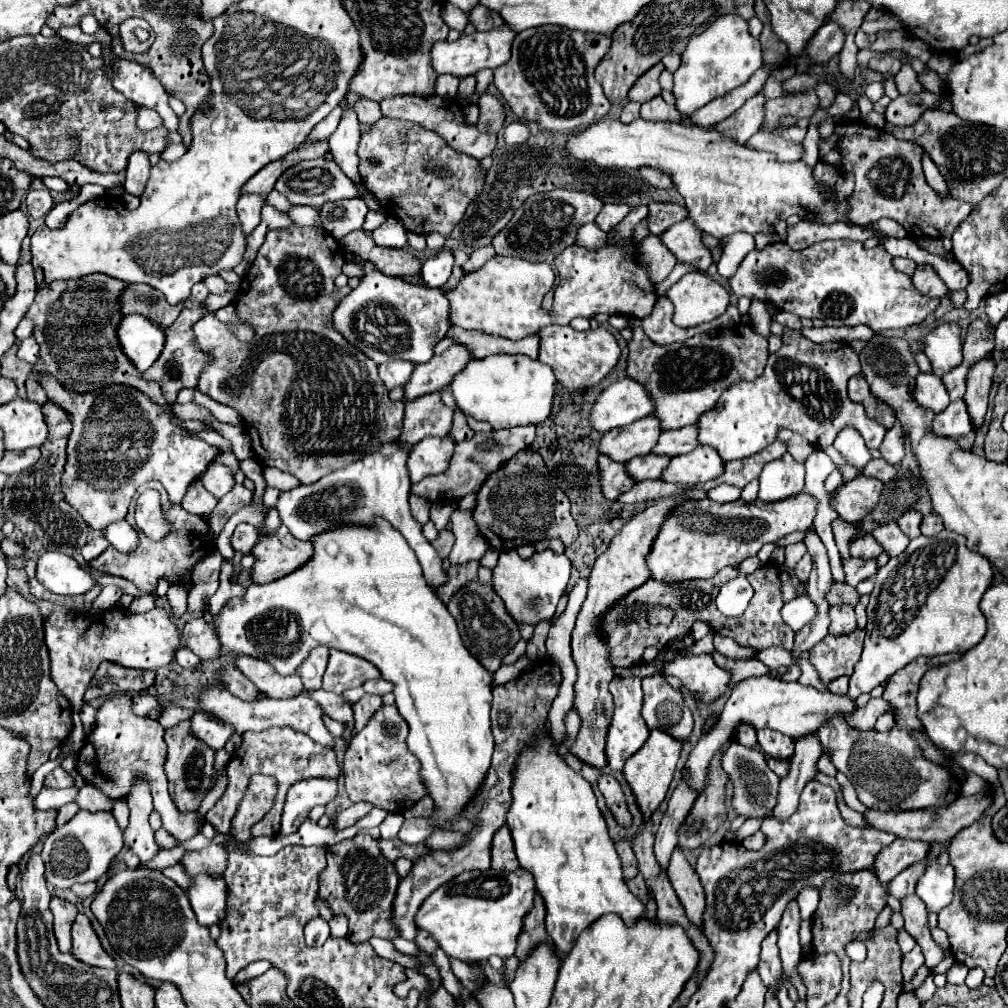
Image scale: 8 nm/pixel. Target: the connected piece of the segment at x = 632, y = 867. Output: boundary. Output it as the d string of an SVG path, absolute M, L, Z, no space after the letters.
M620 839L620 841L616 843L616 851L618 851L620 861L622 861L624 877L626 877L626 879L632 879L632 877L638 873L638 867L636 867L634 851L632 851L632 847L628 845L628 839Z

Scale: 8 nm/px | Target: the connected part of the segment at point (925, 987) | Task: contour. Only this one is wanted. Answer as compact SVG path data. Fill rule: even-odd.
M931 972L927 976L922 986L914 992L921 1003L931 999L937 989L936 985L933 982L933 978L934 974Z

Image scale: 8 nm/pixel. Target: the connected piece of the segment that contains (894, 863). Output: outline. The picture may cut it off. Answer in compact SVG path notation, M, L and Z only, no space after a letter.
M896 839L884 847L874 861L874 873L882 883L890 883L898 873L902 873L912 863L918 863L928 857L932 845L922 841L904 841Z

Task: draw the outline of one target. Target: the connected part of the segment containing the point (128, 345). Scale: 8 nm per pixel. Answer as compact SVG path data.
M126 315L118 327L118 339L128 359L144 373L164 349L164 327L148 321L148 317Z

